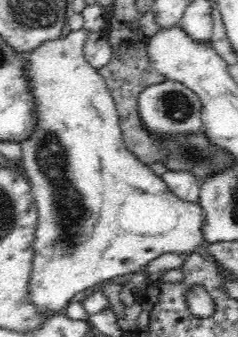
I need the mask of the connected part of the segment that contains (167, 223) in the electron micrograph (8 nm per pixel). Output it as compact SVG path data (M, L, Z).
M83 29L79 32L72 32L65 37L56 38L56 40L42 42L34 50L28 50L28 52L22 51L22 54L25 54L25 68L24 74L22 75L28 81L28 91L30 91L32 101L34 101L34 112L32 113L34 113L34 119L37 121L33 125L33 134L20 142L22 166L24 166L24 172L28 176L38 211L35 239L33 242L33 268L32 275L30 275L28 280L26 301L32 303L38 311L46 314L61 314L61 311L66 309L84 290L88 290L92 286L97 286L104 282L104 280L145 271L147 264L155 258L158 258L158 256L162 256L162 254L168 252L184 254L184 252L194 250L196 246L202 246L202 242L204 242L204 239L202 239L204 213L202 213L198 202L184 201L184 199L172 195L164 179L160 179L160 177L154 175L150 167L140 162L140 159L132 151L129 151L128 147L124 144L115 100L109 91L108 85L105 83L104 77L84 57L84 40L88 38L88 34L89 32Z

